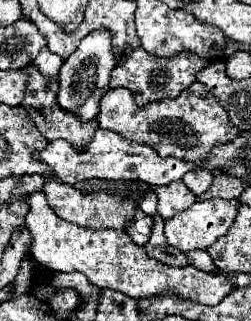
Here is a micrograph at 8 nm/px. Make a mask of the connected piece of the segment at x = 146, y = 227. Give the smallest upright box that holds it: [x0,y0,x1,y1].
[127,211,153,245]

